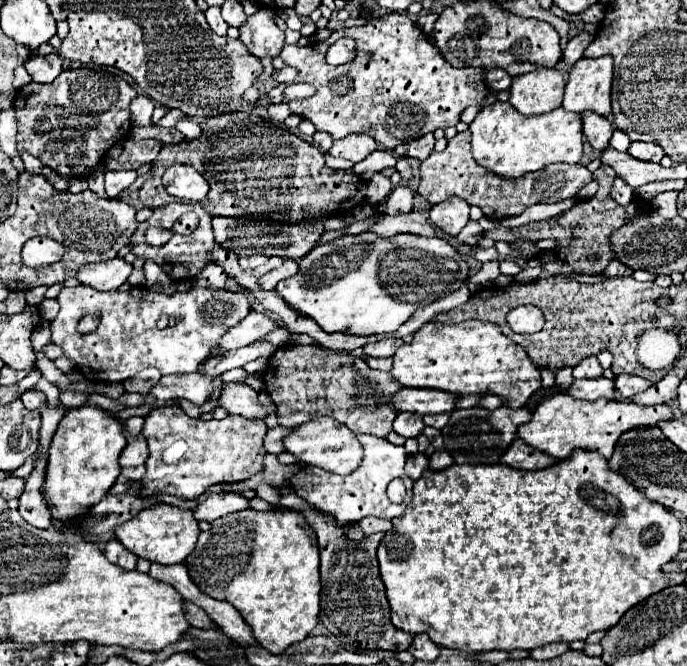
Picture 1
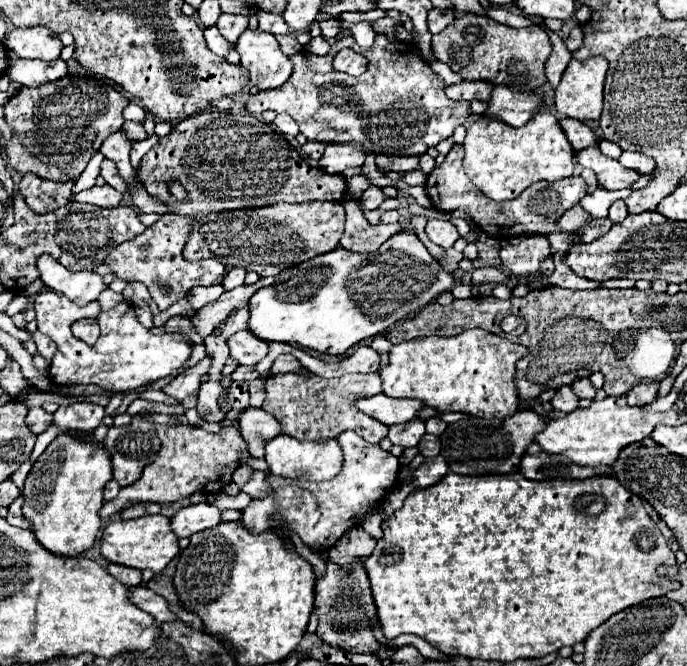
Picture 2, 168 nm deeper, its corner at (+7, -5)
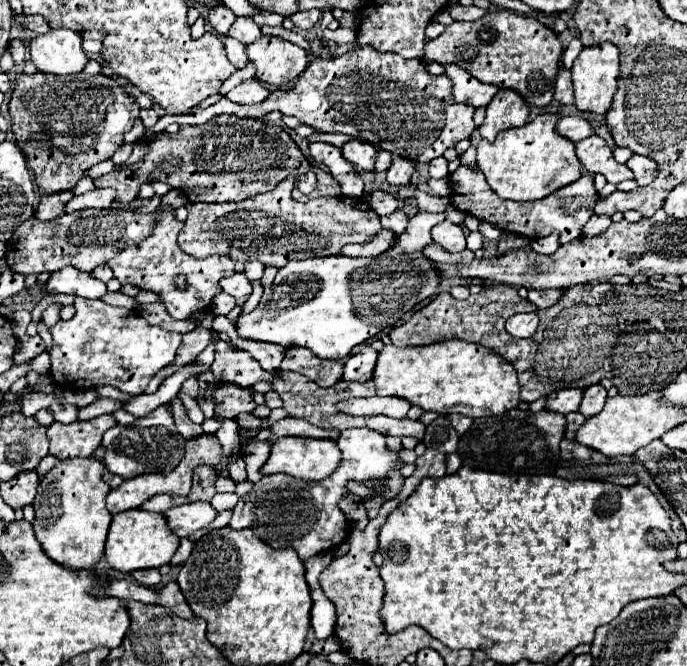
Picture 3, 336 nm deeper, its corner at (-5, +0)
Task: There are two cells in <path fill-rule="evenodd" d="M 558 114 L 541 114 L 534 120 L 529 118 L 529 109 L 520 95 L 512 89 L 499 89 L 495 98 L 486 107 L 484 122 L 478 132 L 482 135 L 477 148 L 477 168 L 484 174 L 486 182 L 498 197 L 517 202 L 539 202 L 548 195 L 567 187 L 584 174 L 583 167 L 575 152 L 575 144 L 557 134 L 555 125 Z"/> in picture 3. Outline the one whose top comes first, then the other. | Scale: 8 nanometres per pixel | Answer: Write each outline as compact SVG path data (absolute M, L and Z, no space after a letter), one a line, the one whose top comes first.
M499 89L495 98L486 107L484 122L478 132L482 139L492 143L500 132L522 127L529 120L527 103L520 95L512 89Z
M541 114L522 127L506 129L494 142L481 139L477 148L477 168L498 197L517 202L539 202L567 187L584 174L575 144L557 134L558 114Z

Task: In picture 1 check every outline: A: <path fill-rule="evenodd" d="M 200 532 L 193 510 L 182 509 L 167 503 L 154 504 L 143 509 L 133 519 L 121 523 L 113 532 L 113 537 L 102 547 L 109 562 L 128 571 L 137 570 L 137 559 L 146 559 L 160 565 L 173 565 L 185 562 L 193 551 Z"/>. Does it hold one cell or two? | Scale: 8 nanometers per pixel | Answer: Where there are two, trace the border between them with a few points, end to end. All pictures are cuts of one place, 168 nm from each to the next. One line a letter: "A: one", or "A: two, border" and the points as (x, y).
A: two, border (113, 537), (125, 548), (138, 557)

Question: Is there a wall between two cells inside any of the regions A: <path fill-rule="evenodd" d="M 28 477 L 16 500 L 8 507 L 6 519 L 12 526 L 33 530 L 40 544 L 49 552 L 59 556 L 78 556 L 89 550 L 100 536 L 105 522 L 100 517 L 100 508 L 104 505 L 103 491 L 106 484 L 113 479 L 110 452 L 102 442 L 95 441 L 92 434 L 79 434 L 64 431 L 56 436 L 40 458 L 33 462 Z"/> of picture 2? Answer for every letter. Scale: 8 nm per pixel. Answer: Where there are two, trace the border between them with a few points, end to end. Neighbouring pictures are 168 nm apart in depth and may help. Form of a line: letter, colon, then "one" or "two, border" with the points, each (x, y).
A: two, border (21, 495), (24, 498), (23, 514), (31, 522), (33, 529)

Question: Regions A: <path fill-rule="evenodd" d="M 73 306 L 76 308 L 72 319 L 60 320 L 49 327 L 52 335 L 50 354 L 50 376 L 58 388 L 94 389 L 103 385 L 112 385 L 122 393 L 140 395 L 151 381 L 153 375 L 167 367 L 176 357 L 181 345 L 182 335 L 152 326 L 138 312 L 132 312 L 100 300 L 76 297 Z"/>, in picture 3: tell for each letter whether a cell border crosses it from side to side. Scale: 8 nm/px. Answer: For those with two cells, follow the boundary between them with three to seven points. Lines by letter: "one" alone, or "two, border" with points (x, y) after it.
A: one

